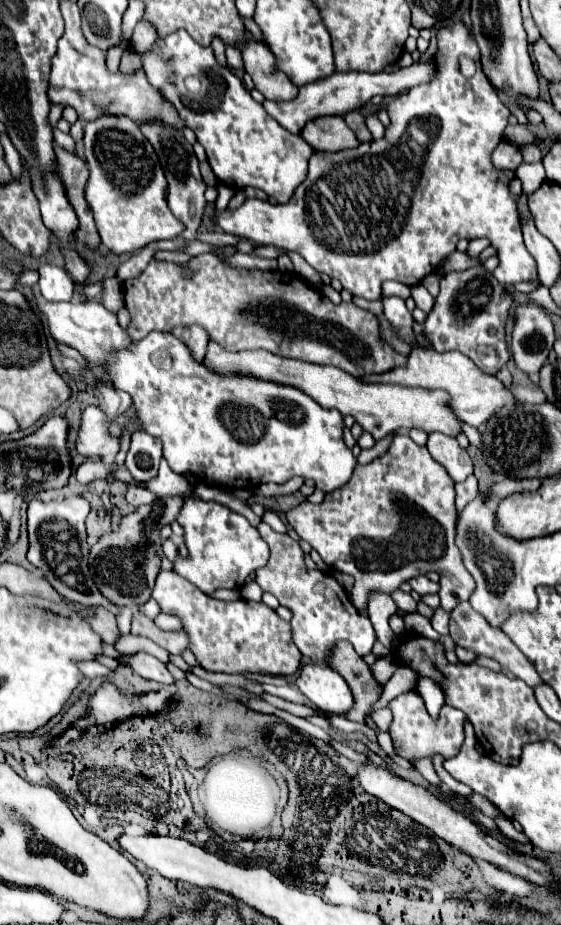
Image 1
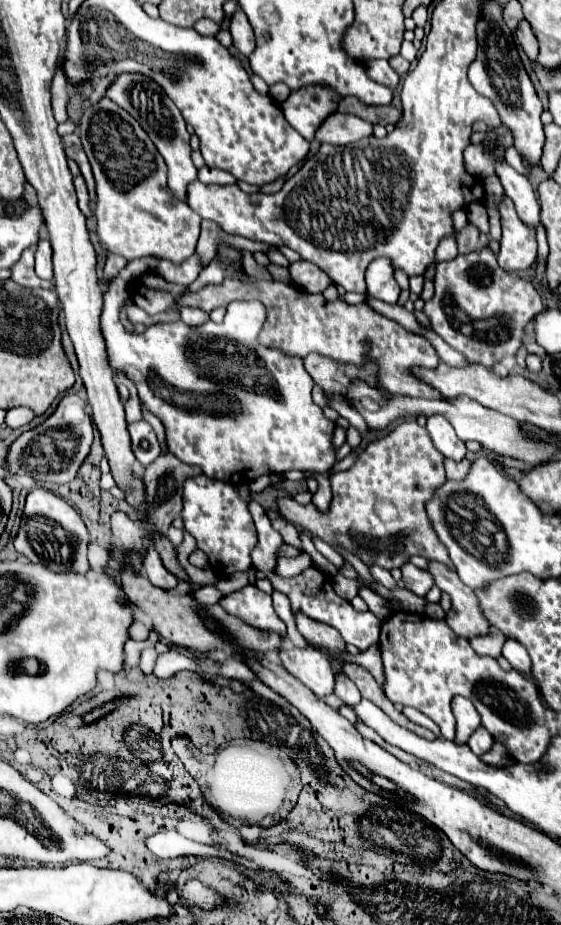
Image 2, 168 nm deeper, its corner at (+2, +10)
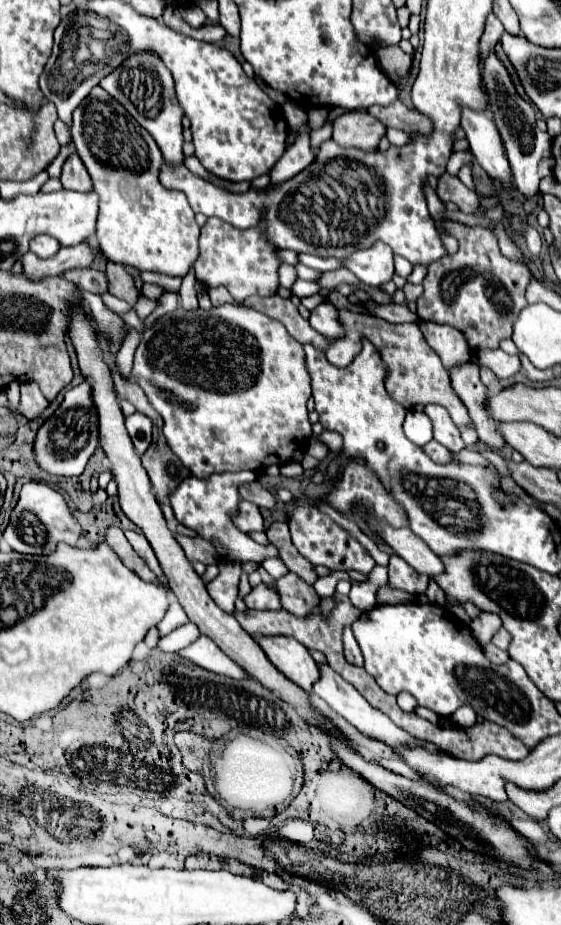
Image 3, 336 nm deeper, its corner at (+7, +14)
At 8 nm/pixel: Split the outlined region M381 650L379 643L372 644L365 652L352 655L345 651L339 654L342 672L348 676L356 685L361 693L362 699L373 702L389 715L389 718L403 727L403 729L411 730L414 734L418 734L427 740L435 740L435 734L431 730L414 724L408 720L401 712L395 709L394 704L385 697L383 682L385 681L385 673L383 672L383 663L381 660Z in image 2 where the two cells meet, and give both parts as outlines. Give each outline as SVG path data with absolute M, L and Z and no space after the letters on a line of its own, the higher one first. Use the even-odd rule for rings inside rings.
M379 643L372 644L365 652L352 655L345 651L339 654L339 658L342 663L352 663L354 665L360 665L367 669L367 671L375 677L377 683L383 689L383 682L385 681L385 673L383 672L383 663L381 660L381 650L379 650Z
M343 663L341 664L342 672L348 676L356 685L361 693L362 699L367 699L367 701L373 702L380 708L384 710L389 715L389 718L403 727L403 729L411 730L414 734L418 734L422 738L427 740L435 740L435 734L431 730L414 724L411 720L408 720L401 712L395 709L394 704L385 697L384 690L375 680L375 677L371 675L367 669L361 667L360 665Z

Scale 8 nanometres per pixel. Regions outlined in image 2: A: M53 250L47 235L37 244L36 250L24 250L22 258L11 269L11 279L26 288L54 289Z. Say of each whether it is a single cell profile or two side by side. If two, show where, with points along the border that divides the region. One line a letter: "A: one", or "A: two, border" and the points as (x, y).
A: two, border (34, 250), (34, 271), (41, 278), (48, 278), (52, 282)

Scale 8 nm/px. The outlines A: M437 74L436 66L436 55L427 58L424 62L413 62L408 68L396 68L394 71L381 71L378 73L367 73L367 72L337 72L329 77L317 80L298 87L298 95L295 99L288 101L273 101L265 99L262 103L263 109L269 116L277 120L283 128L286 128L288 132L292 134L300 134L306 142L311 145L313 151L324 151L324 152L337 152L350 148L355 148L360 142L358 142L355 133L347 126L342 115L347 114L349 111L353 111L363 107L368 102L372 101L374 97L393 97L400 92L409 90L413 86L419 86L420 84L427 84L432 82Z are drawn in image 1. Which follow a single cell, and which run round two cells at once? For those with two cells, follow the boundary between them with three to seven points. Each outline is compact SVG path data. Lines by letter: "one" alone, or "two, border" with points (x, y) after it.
A: two, border (341, 116), (335, 114), (320, 115), (309, 119), (300, 130), (300, 133)

